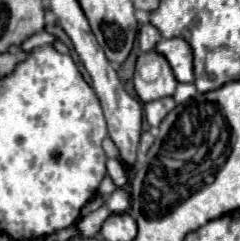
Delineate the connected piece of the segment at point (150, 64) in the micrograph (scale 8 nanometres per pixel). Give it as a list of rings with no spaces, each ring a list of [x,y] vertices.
[[[150,50],[138,56],[134,72],[134,88],[144,104],[164,96],[172,96],[176,84],[178,82],[174,78],[174,72],[162,54]]]

